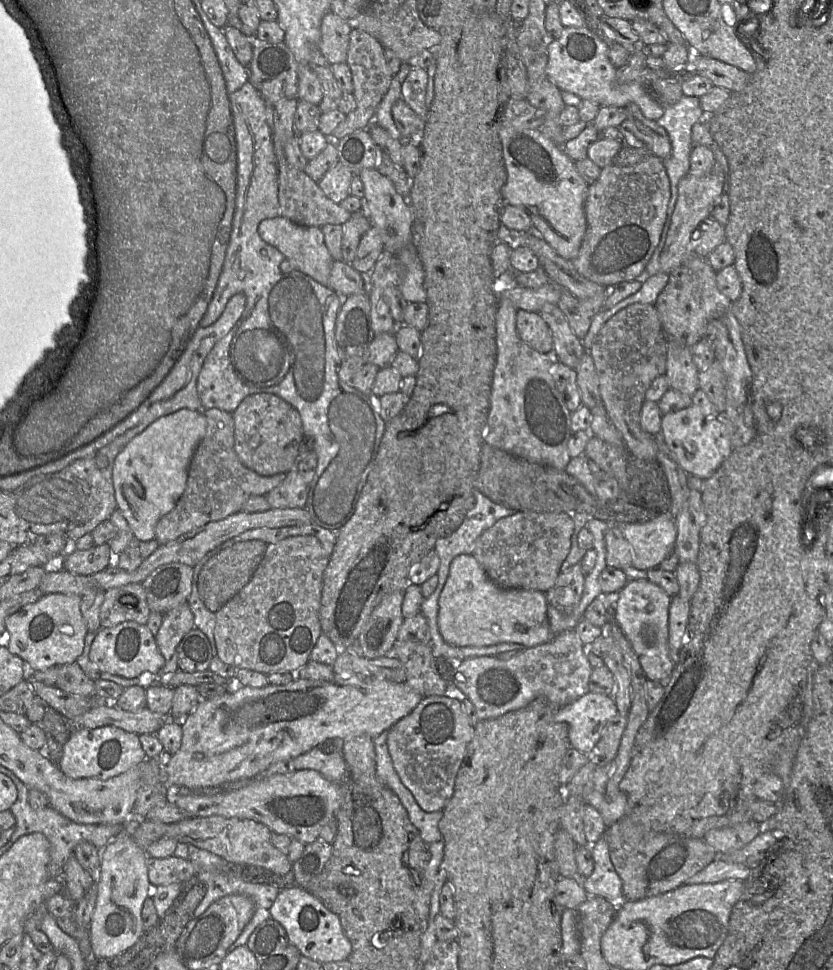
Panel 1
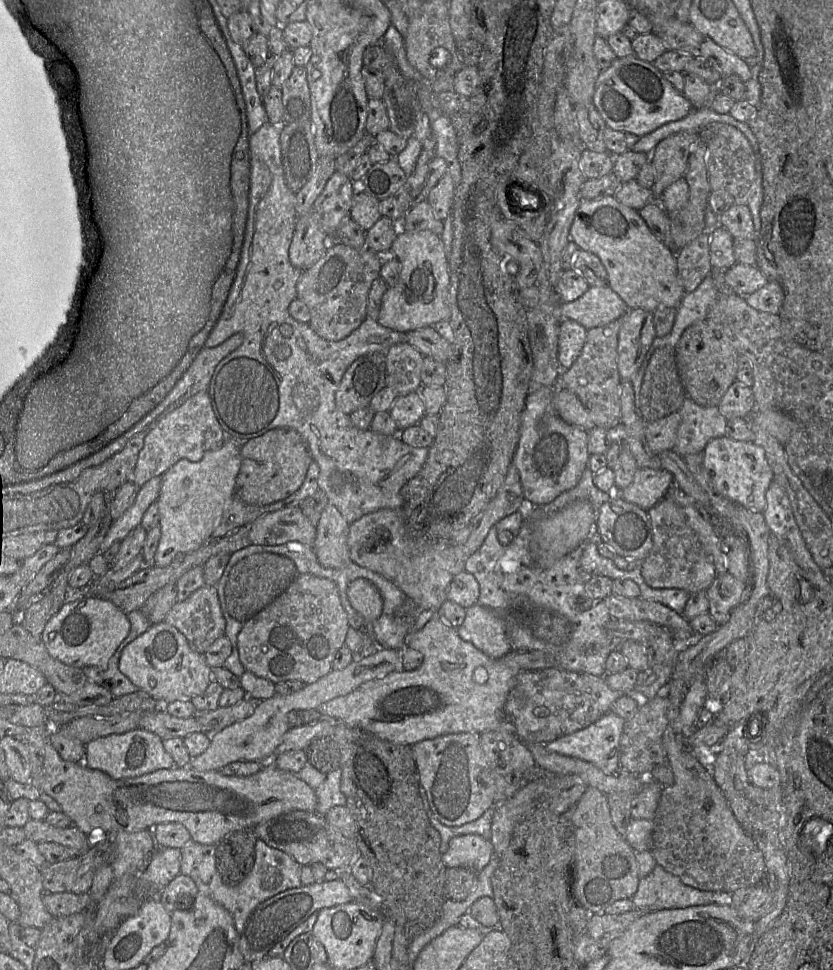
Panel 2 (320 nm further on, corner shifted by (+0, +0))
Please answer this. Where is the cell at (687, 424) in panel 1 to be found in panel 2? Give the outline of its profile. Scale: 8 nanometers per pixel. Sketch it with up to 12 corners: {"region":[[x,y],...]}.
{"region":[[714,438],[703,466],[717,493],[764,511],[774,474],[763,447]]}

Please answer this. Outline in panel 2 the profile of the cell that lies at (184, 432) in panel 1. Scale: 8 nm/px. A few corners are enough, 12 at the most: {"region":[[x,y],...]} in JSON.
{"region":[[240,444],[161,476],[155,566],[212,539],[236,496]]}

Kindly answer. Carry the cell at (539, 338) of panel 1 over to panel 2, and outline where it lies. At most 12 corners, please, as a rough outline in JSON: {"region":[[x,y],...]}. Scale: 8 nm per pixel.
{"region":[[562,319],[558,362],[568,369],[584,346],[587,329]]}

